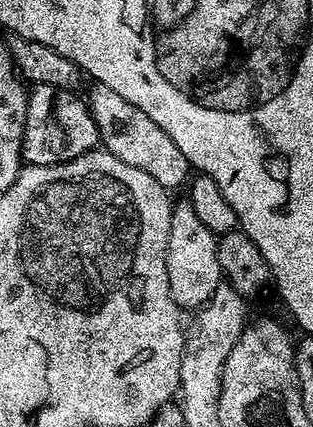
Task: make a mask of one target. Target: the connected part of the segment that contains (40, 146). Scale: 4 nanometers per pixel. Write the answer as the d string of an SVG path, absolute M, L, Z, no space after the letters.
M36 83L29 88L26 96L26 120L22 134L22 157L29 166L56 165L80 157L99 146L98 130L94 124L94 118L90 115L90 108L83 100L81 103L78 97L73 91L56 89L56 85Z

